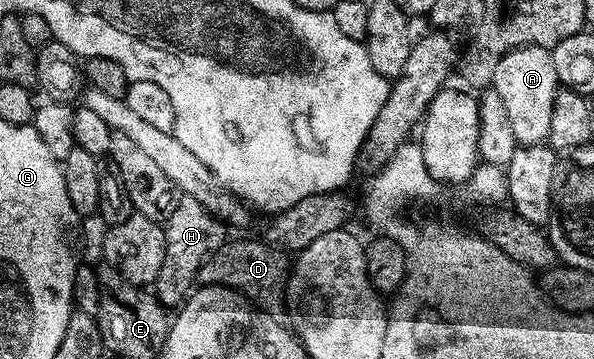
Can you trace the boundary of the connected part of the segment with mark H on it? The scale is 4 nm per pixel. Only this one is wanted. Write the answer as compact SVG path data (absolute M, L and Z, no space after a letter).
M182 196L173 206L169 220L164 222L163 228L165 231L165 254L163 255L163 267L159 267L159 275L155 282L155 296L166 307L180 307L185 304L198 284L199 267L203 267L205 260L220 245L225 244L227 225L220 217L211 213L207 207L203 207L203 203Z

